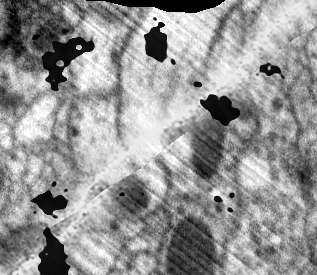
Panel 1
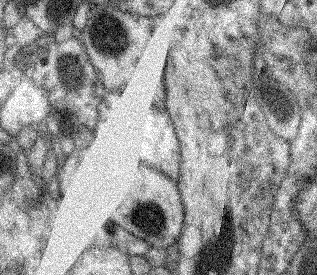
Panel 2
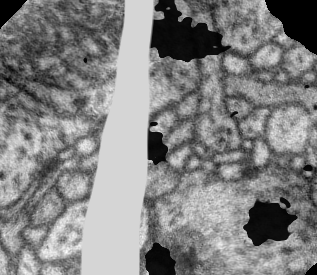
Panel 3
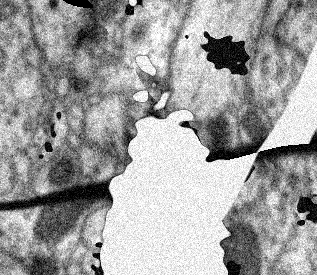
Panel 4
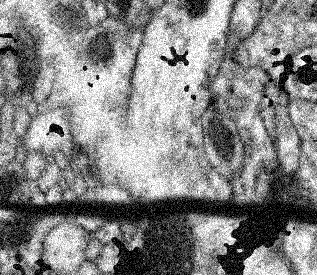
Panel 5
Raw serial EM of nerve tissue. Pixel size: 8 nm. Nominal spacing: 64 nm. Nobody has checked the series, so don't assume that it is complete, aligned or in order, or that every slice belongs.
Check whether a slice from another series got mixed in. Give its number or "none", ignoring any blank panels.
3

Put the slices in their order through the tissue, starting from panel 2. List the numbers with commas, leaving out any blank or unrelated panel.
2, 5, 4, 1

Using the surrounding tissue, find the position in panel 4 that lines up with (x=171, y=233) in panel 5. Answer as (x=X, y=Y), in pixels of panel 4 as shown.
(x=239, y=246)

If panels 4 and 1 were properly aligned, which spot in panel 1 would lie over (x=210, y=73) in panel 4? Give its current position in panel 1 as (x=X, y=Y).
(x=158, y=89)

